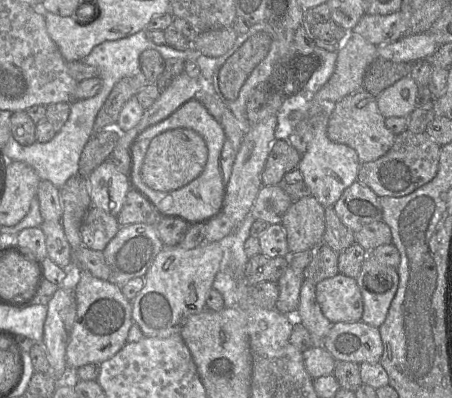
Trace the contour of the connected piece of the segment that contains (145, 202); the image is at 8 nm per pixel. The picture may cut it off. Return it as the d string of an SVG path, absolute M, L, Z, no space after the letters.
M131 188L125 202L116 216L120 226L130 224L151 224L156 226L163 218L153 203L140 191Z

